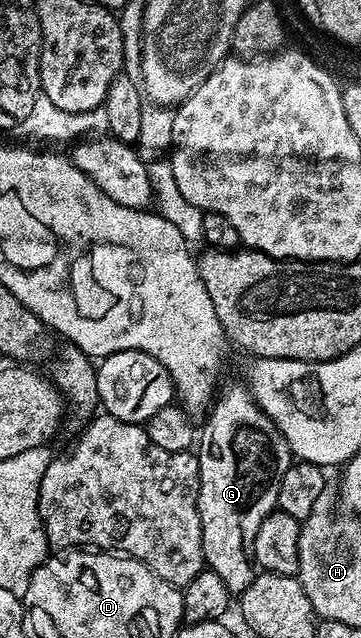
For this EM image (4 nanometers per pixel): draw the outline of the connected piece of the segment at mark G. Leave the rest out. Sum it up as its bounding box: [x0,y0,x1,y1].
[197,384,293,594]

